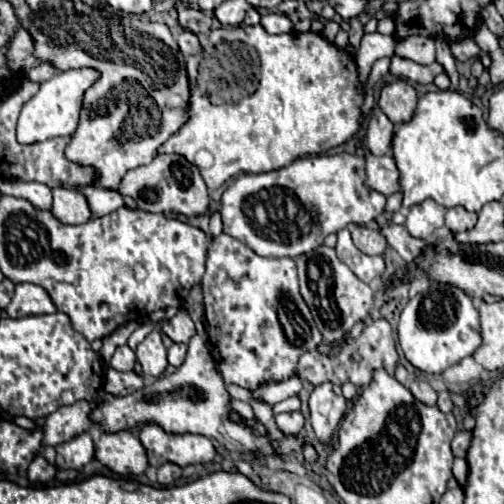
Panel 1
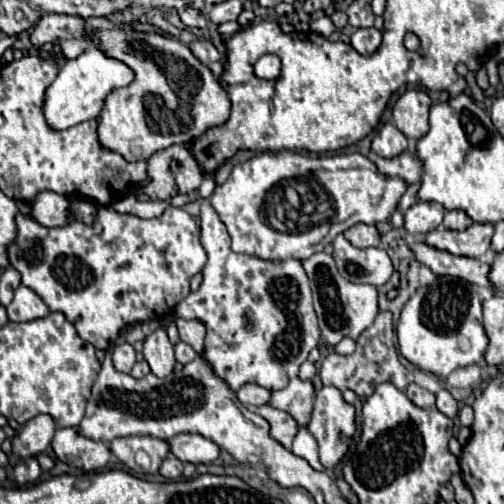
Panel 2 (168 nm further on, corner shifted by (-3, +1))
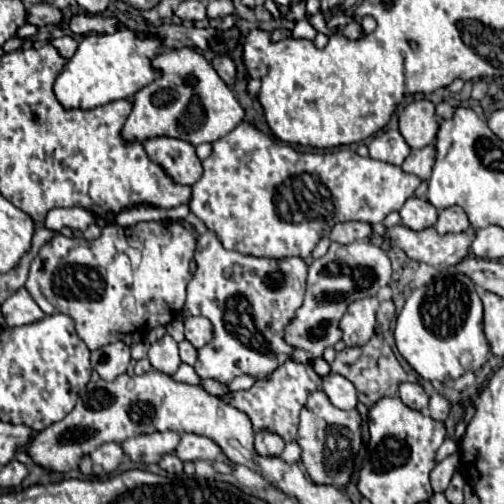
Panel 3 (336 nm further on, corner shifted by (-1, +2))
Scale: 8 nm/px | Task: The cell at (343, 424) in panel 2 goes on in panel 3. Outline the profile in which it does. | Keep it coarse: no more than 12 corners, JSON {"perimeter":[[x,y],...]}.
{"perimeter":[[325,392],[301,410],[297,444],[315,484],[343,488],[361,446],[357,410]]}

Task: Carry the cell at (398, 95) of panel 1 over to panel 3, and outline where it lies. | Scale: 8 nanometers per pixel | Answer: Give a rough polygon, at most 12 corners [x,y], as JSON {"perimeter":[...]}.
{"perimeter":[[413,100],[399,114],[399,132],[411,148],[435,142],[433,102]]}

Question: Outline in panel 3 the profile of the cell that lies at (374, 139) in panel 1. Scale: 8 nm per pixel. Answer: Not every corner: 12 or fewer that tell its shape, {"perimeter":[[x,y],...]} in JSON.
{"perimeter":[[383,130],[369,142],[369,156],[401,166],[409,144],[399,130]]}

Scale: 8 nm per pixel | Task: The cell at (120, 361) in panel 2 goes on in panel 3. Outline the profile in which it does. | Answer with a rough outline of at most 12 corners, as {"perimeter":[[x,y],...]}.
{"perimeter":[[113,342],[91,352],[93,370],[109,382],[127,372],[131,350]]}

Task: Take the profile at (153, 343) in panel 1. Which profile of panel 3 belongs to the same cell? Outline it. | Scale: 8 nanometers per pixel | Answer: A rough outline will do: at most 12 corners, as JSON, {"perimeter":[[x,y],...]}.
{"perimeter":[[165,334],[149,348],[155,370],[173,376],[181,364],[177,342]]}

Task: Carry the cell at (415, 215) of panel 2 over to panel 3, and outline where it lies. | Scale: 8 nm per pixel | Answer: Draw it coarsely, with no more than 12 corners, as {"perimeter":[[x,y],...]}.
{"perimeter":[[409,198],[399,210],[411,230],[435,226],[437,208],[421,198]]}

